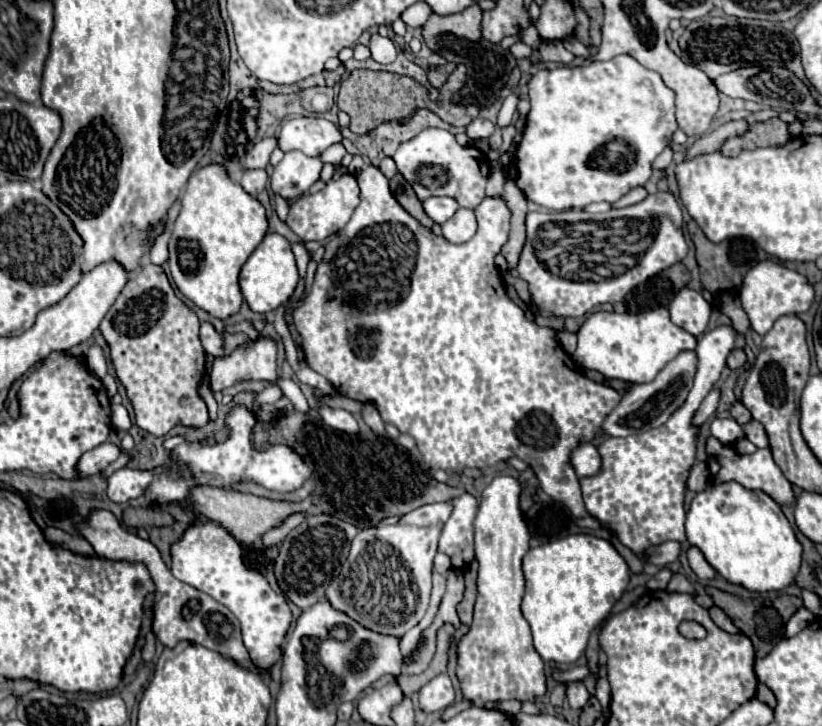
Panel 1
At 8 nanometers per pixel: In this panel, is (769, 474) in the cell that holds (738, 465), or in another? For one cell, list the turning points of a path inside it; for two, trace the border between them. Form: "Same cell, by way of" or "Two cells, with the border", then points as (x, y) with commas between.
Same cell, by way of (754, 472)

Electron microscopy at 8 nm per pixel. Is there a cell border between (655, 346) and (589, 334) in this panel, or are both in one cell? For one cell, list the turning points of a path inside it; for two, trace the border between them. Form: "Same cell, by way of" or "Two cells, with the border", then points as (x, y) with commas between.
Same cell, by way of (645, 348), (624, 339)

